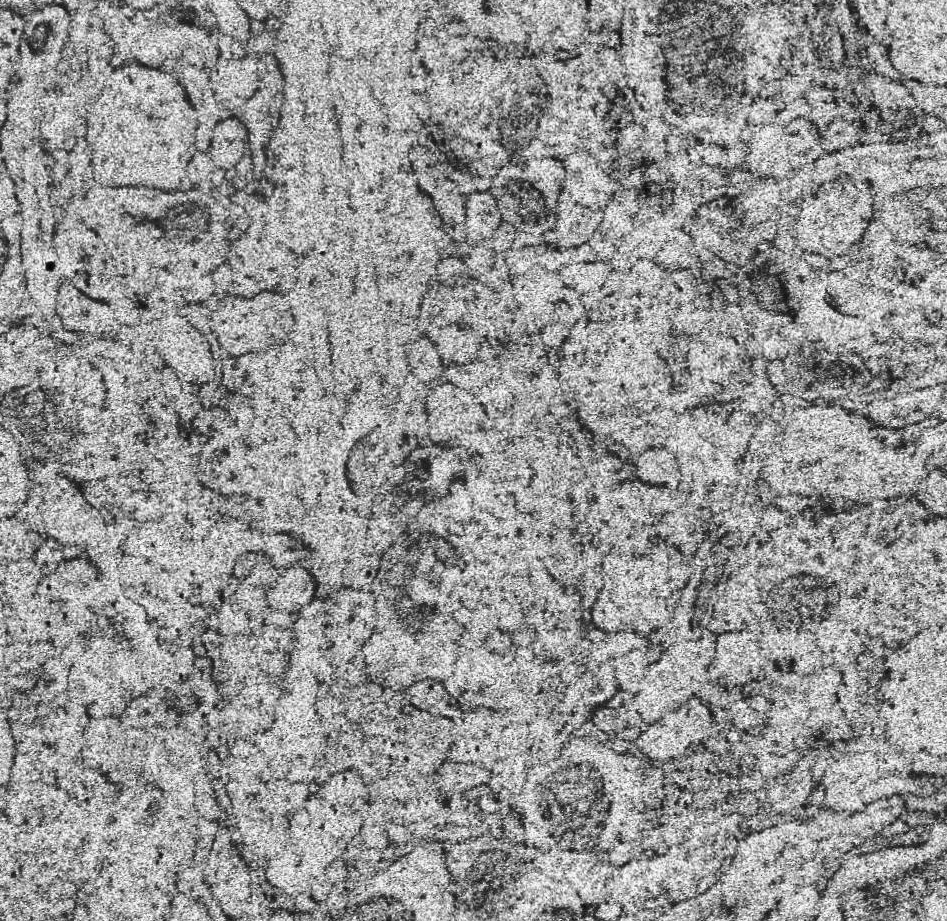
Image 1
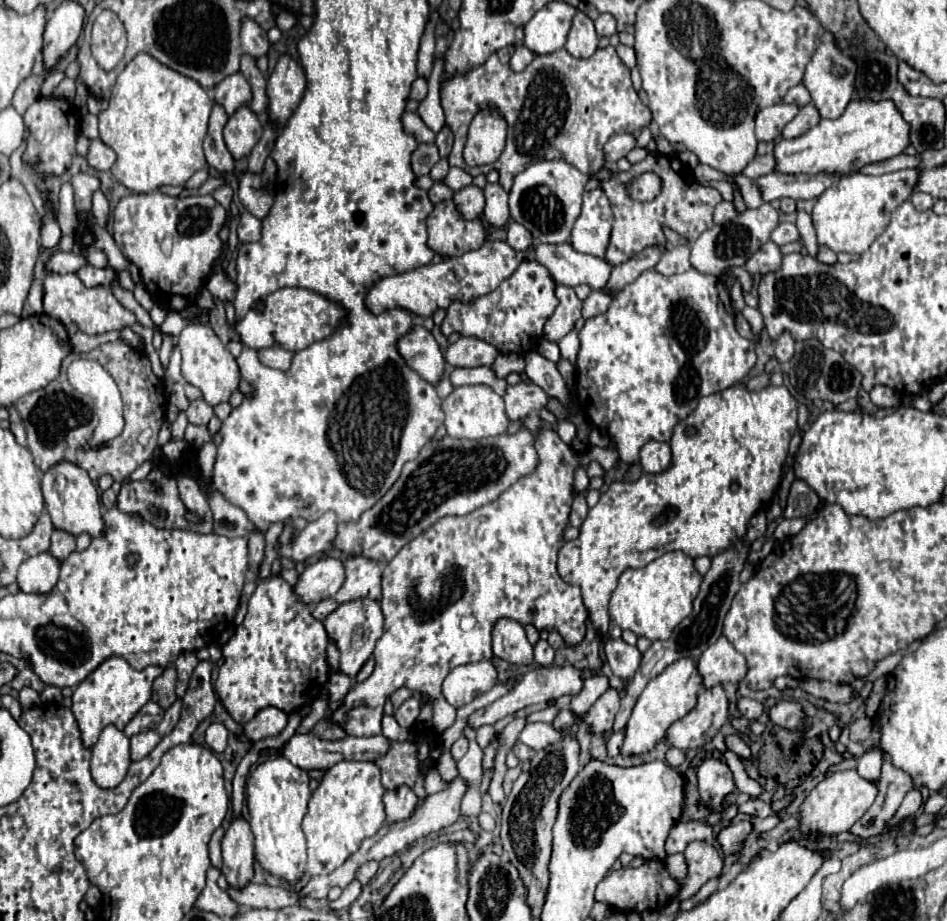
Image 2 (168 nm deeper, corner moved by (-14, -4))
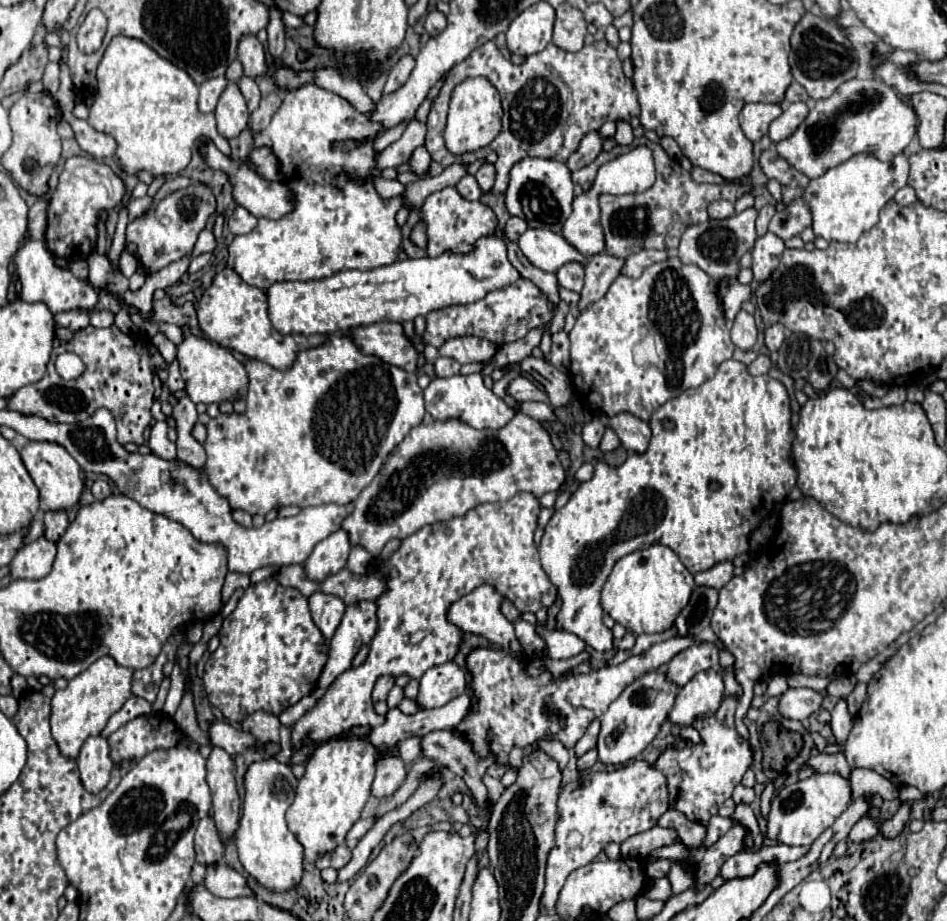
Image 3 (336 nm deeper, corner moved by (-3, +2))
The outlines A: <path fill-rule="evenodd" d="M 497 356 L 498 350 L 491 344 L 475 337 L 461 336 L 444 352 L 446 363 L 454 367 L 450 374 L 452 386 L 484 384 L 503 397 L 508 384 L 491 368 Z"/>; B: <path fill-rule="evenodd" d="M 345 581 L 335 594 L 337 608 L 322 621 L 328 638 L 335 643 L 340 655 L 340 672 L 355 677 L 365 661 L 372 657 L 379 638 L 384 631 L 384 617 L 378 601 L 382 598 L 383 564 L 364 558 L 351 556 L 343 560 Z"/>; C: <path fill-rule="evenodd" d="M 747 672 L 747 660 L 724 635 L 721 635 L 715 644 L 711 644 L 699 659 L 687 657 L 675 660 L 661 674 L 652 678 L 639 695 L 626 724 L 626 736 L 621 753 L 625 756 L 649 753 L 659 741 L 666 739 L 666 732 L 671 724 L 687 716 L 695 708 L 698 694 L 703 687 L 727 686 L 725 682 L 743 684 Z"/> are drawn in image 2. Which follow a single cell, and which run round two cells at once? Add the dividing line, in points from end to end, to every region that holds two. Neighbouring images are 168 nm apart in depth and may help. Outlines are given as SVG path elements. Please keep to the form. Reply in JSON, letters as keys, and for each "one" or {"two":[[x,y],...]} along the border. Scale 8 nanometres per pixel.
{"A":{"two":[[490,366],[478,365],[454,368]]},"B":{"two":[[377,601],[371,598],[359,598],[338,604]]},"C":{"two":[[698,659],[697,668],[702,678],[703,686]]}}

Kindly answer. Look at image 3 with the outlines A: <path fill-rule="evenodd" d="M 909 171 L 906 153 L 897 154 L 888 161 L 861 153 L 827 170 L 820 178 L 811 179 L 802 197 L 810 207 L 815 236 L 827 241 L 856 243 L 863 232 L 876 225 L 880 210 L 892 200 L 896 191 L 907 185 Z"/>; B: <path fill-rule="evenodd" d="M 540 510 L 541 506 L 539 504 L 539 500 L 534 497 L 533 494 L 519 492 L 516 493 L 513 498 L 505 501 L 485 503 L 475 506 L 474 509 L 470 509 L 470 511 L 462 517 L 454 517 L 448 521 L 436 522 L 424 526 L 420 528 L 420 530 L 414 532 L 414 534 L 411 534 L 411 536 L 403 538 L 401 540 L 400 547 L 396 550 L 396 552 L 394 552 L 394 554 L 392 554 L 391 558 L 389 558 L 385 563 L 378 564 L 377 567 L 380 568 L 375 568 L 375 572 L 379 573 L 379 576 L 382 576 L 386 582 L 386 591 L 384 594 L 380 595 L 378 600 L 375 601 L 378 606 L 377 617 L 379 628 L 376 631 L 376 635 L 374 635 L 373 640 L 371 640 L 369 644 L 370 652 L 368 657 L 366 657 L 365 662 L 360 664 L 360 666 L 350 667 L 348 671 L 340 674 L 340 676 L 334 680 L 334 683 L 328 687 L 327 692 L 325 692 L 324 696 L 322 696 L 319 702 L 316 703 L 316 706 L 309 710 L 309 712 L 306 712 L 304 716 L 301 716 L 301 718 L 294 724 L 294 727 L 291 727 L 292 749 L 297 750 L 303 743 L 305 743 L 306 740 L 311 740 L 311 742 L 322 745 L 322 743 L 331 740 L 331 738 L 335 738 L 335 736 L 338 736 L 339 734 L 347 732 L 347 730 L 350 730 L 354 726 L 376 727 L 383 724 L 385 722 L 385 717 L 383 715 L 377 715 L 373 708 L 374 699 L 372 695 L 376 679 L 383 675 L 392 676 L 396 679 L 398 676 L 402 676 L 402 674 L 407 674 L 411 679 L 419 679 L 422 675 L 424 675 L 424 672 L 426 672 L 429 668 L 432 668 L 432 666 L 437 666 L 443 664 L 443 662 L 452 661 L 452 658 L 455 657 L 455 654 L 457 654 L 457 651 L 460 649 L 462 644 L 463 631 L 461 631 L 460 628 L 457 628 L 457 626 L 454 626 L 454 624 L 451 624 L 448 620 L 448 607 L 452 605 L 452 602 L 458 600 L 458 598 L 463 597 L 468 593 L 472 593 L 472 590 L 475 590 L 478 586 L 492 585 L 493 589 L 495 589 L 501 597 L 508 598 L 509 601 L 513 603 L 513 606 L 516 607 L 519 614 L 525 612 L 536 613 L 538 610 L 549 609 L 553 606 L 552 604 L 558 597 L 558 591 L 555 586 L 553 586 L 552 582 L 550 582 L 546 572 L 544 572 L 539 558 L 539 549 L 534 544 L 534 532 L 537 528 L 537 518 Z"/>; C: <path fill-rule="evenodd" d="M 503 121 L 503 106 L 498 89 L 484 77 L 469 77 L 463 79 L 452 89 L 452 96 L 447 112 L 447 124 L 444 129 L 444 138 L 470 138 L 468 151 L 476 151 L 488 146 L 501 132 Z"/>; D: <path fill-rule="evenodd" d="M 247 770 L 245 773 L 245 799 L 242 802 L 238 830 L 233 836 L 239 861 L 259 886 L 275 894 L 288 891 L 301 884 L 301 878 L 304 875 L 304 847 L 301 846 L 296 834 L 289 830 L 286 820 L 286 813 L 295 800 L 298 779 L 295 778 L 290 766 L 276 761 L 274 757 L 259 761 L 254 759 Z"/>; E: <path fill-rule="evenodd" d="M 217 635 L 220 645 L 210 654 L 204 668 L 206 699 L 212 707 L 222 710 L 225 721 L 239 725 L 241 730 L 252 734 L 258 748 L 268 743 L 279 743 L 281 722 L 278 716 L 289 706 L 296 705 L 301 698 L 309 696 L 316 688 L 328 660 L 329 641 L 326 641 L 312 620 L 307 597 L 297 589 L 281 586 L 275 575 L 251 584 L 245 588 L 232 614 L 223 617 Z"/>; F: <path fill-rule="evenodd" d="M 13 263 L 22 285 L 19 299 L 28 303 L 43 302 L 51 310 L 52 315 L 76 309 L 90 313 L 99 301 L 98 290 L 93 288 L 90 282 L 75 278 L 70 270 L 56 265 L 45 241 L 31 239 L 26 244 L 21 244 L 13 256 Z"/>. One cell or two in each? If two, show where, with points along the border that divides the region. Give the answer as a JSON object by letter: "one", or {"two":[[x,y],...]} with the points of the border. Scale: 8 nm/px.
{"A":"one","B":"one","C":"one","D":"one","E":{"two":[[277,717],[272,713],[257,709],[238,724]]},"F":"one"}

